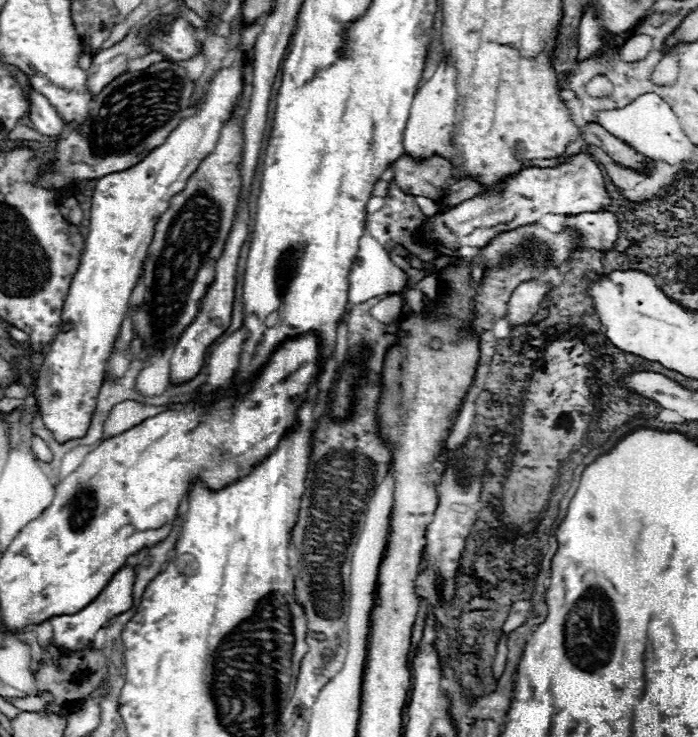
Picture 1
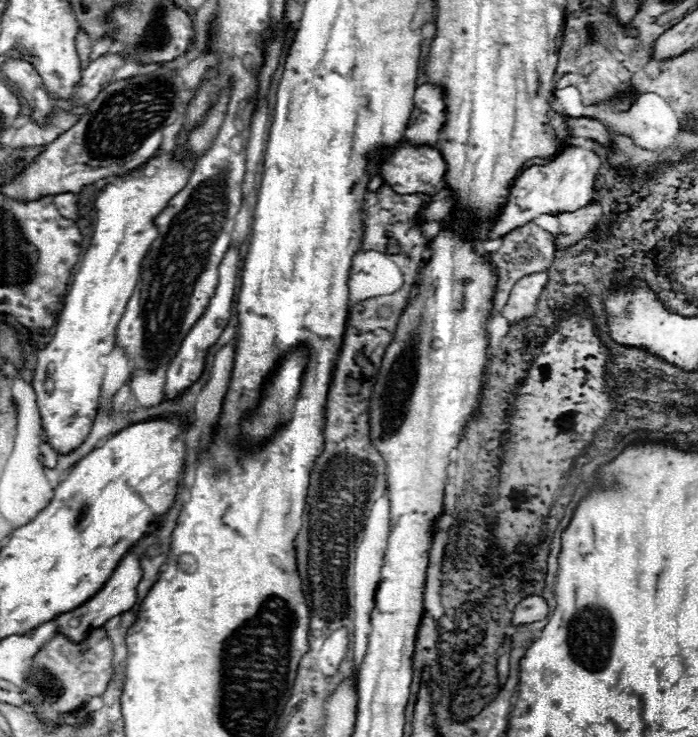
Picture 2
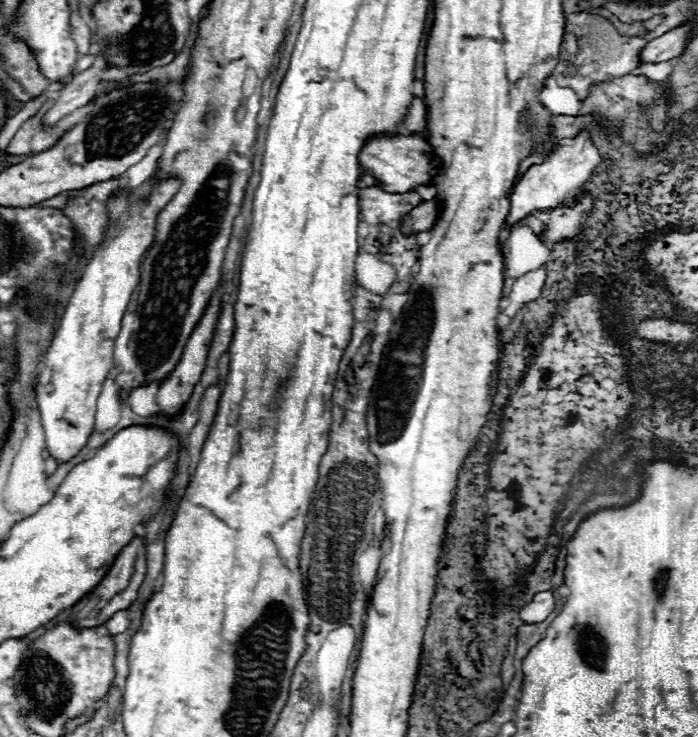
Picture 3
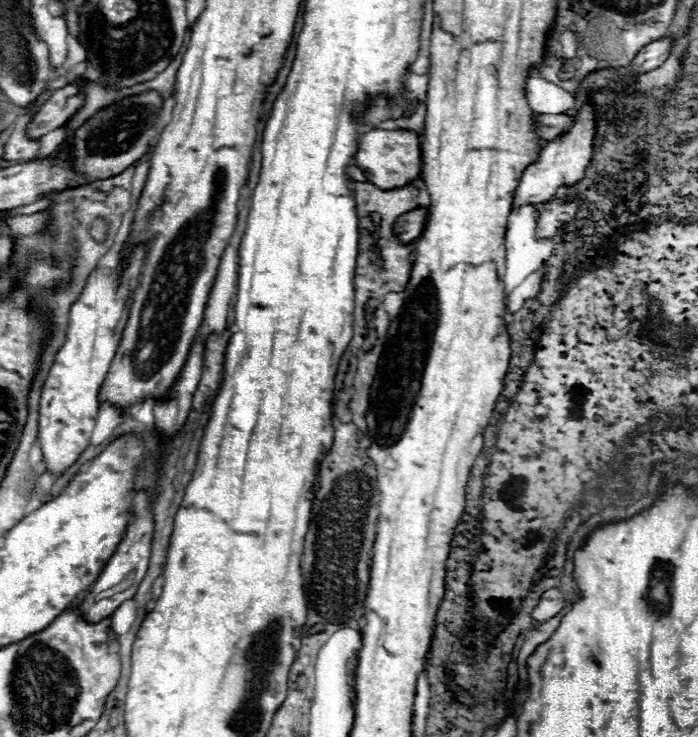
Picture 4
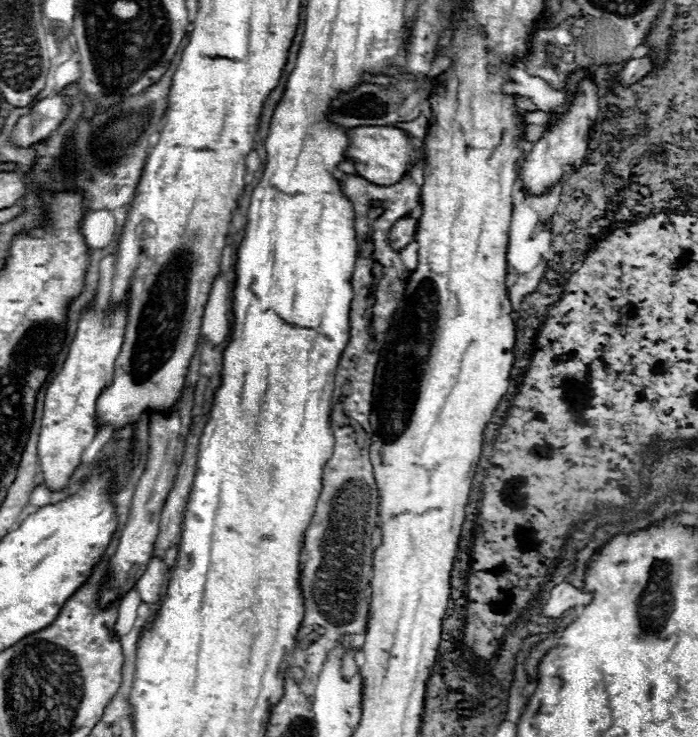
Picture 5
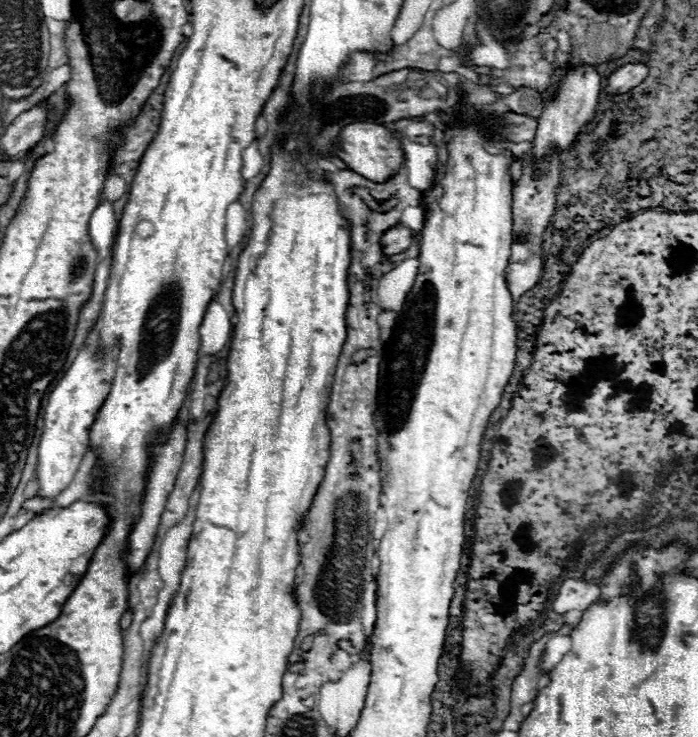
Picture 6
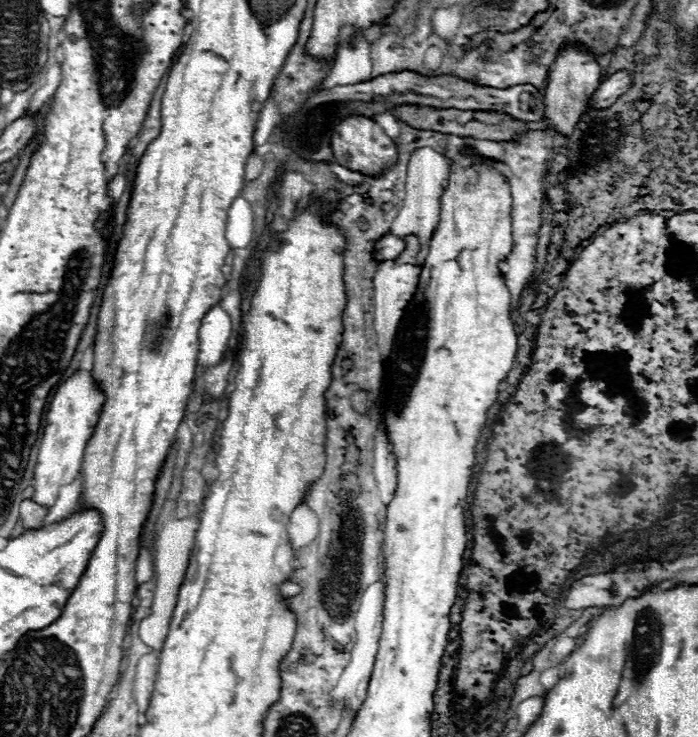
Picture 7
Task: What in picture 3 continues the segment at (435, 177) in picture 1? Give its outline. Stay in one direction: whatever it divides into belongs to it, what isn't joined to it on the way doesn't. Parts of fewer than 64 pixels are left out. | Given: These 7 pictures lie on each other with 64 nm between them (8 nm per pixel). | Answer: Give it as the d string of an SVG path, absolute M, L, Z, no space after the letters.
M380 136L366 142L360 152L360 164L378 180L386 192L400 192L414 190L416 186L428 186L434 174L438 174L438 158L432 158L430 144L420 136Z

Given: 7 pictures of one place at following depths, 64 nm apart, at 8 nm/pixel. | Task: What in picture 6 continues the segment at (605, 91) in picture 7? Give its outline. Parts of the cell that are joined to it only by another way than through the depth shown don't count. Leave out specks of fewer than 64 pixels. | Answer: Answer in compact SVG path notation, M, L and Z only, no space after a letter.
M638 62L638 64L626 64L622 68L618 68L614 74L610 74L608 78L608 94L622 94L628 92L630 88L638 86L644 78L648 76L648 66Z

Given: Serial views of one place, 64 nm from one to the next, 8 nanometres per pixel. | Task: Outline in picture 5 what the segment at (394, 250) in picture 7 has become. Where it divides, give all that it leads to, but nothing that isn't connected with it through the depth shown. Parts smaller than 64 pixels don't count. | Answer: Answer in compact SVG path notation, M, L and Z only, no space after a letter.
M410 216L400 218L400 220L392 226L392 230L390 230L392 246L394 246L396 250L406 248L406 246L414 240L416 232L418 232L418 220L416 220L416 218L410 218Z

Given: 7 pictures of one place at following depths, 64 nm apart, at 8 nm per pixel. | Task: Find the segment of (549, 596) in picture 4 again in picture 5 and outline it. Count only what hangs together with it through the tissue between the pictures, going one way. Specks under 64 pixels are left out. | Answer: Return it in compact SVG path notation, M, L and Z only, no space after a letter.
M562 582L558 586L552 588L550 592L550 598L546 602L546 606L540 610L542 616L548 616L548 618L558 618L562 616L568 608L576 608L576 606L584 606L592 600L592 594L584 592L584 590L578 590L574 586L570 586L568 582Z

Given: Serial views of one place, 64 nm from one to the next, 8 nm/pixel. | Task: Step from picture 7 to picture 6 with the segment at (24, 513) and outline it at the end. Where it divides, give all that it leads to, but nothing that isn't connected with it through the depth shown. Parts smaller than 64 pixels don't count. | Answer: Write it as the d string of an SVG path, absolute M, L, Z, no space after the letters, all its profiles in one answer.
M34 496L34 498L30 498L30 500L24 502L24 508L30 510L30 512L34 512L34 514L40 514L42 510L52 508L52 500L48 500L48 498L40 498L40 496Z

